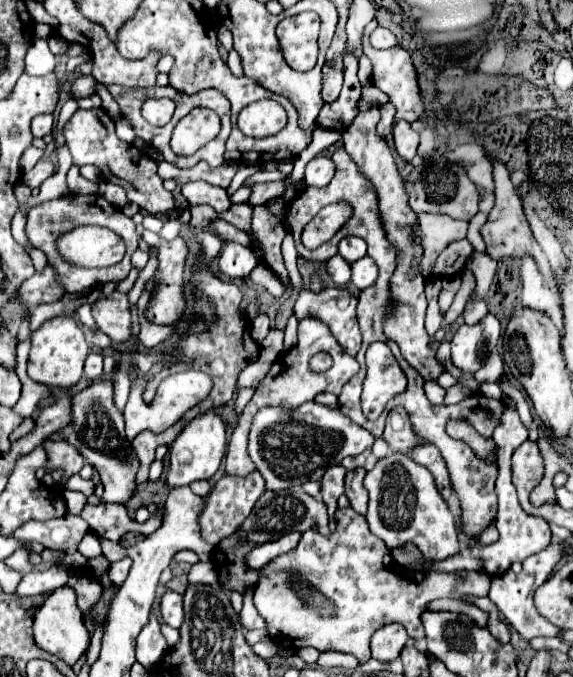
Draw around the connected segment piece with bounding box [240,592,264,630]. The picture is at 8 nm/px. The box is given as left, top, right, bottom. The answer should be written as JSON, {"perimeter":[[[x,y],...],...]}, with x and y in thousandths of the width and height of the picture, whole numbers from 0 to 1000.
{"perimeter":[[[440,874],[426,877],[426,898],[422,898],[422,907],[419,907],[419,919],[429,931],[461,928],[461,913],[454,913],[447,895],[440,892]]]}

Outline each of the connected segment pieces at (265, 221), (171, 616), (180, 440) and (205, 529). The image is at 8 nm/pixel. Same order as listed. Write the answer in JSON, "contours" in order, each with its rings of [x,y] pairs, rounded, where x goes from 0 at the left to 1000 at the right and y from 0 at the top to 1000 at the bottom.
{"contours":[[[[447,304],[443,307],[443,319],[440,319],[440,340],[447,343],[457,366],[461,366],[461,384],[464,390],[489,408],[489,414],[496,419],[506,417],[503,402],[496,396],[496,384],[492,384],[492,372],[489,372],[489,360],[492,352],[499,349],[499,340],[492,334],[492,328],[485,322],[478,322],[468,307]]],[[[290,871],[286,880],[279,883],[279,907],[290,922],[300,928],[314,928],[321,916],[321,901],[318,901],[318,880],[304,871]]],[[[363,606],[349,614],[342,614],[335,623],[321,629],[321,635],[311,641],[311,647],[297,656],[297,694],[290,703],[290,712],[297,721],[321,718],[339,709],[363,709],[377,700],[384,691],[384,682],[394,671],[394,626],[391,620],[373,609]]],[[[440,697],[433,703],[398,703],[391,700],[370,721],[370,727],[356,736],[356,753],[346,765],[349,789],[366,804],[377,806],[387,792],[401,792],[440,756],[440,747],[447,739],[461,730],[461,706],[450,697]]]]}

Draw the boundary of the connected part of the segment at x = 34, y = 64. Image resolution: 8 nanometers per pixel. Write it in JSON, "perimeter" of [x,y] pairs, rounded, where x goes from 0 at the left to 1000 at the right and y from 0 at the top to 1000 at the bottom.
{"perimeter":[[[59,53],[42,92],[45,92],[45,109],[52,112],[87,109],[94,103],[94,80],[84,71],[84,59]]]}

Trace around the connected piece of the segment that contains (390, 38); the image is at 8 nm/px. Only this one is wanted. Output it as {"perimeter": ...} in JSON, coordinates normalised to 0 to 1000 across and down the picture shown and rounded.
{"perimeter":[[[656,41],[649,50],[646,50],[646,65],[653,71],[681,71],[681,68],[691,68],[691,53],[674,44],[674,41]]]}

